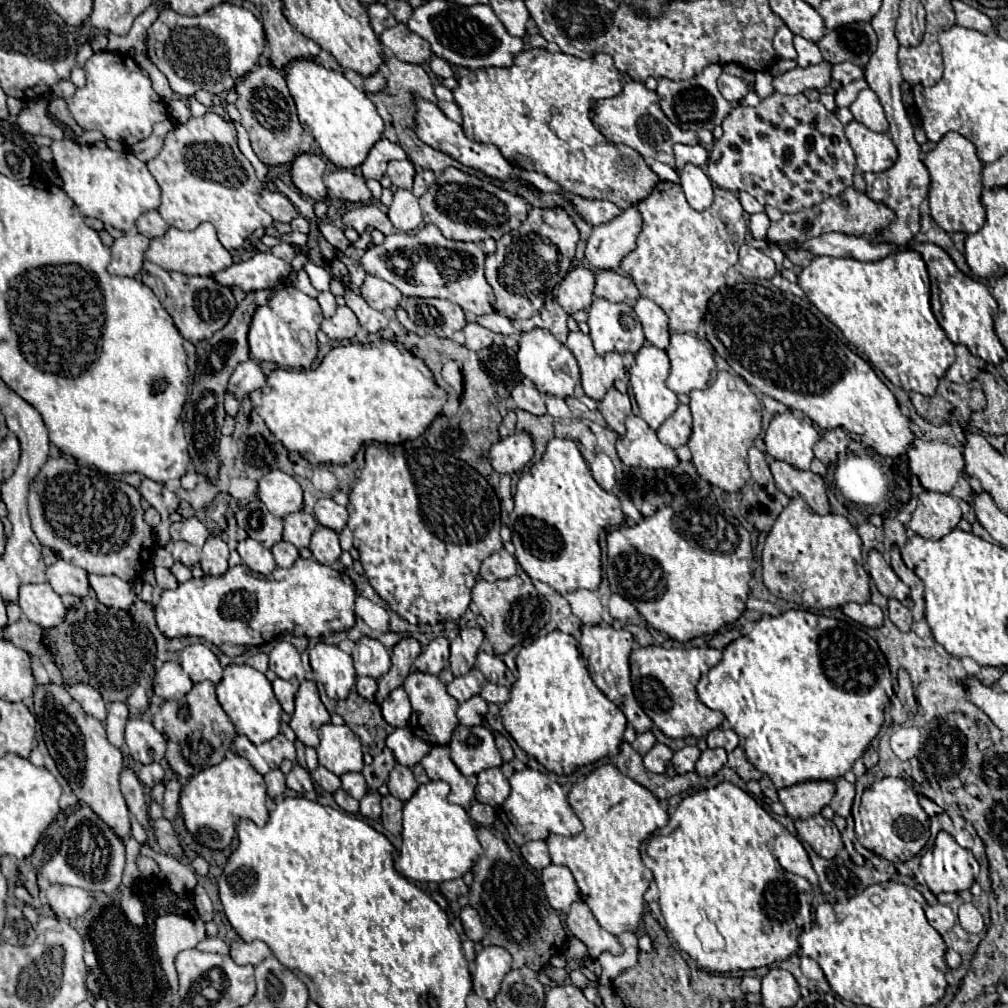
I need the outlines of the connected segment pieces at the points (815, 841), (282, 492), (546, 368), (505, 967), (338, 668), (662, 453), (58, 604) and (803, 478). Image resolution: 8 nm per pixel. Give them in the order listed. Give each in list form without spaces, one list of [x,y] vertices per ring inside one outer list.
[[[821,814],[807,820],[795,820],[795,828],[799,838],[823,858],[833,858],[843,848],[841,832],[833,824],[833,820],[827,820]]]
[[[271,470],[261,478],[257,496],[269,508],[269,512],[279,518],[303,508],[303,490],[299,482],[283,470]]]
[[[533,328],[521,334],[517,366],[535,384],[539,392],[557,396],[557,398],[573,396],[573,390],[579,386],[579,380],[581,380],[581,370],[571,350],[565,344],[561,344],[549,330],[543,330],[543,328]]]
[[[485,946],[475,958],[472,991],[492,1001],[499,992],[503,976],[511,970],[511,954],[503,946]]]
[[[317,642],[309,648],[309,658],[315,674],[315,680],[312,681],[321,682],[329,698],[345,700],[357,678],[351,656],[337,646]]]
[[[631,414],[625,422],[627,434],[617,440],[617,454],[625,466],[671,471],[679,464],[675,450],[661,444],[655,430],[641,416]]]
[[[23,584],[19,588],[19,606],[29,622],[45,630],[59,626],[67,614],[67,608],[49,584]]]
[[[775,460],[771,464],[771,472],[775,478],[777,488],[793,498],[793,494],[801,496],[817,514],[829,514],[829,500],[827,500],[827,488],[819,474],[815,472],[803,472],[793,468],[787,462]]]

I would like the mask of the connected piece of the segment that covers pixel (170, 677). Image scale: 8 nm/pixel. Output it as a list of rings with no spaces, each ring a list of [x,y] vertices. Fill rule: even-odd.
[[[165,662],[155,674],[155,694],[163,700],[177,700],[191,690],[193,682],[179,662]]]

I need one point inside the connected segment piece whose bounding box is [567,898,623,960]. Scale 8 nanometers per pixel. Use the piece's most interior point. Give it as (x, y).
(581, 923)

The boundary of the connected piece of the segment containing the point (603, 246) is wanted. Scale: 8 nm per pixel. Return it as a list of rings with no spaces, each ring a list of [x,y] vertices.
[[[637,204],[625,208],[615,220],[595,226],[587,240],[585,258],[599,270],[617,270],[623,256],[637,248],[643,218]]]

